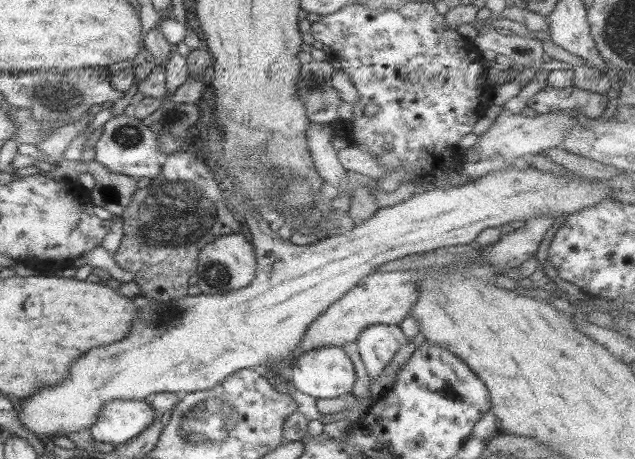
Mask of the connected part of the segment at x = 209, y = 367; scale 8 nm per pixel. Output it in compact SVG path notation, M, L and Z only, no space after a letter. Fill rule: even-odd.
M216 121L210 123L208 142L210 142L211 160L209 164L211 165L212 176L215 177L216 182L218 182L222 191L230 192L230 198L236 199L234 200L234 204L236 204L236 208L238 208L238 212L240 212L239 214L243 215L244 220L246 220L246 223L244 223L246 226L245 231L249 235L250 241L253 244L257 260L256 276L254 276L254 280L252 280L252 282L250 282L246 288L230 291L223 295L206 295L202 293L195 296L186 295L178 299L156 301L154 303L151 302L148 303L148 305L146 305L144 308L138 308L136 315L134 315L134 319L132 319L132 327L130 327L130 331L124 335L124 339L114 341L112 344L108 344L108 346L98 346L98 348L94 348L92 352L86 352L86 354L84 354L84 356L82 356L78 362L72 362L72 366L70 366L70 369L68 369L68 378L62 379L62 381L60 381L60 383L56 383L56 385L48 385L46 388L40 388L32 393L29 398L22 400L22 404L20 404L20 408L18 408L18 410L20 410L18 420L20 421L20 424L26 428L26 430L29 430L32 434L36 435L36 437L60 437L63 435L68 435L72 432L80 432L80 430L83 429L90 429L95 422L99 420L99 415L101 414L103 407L109 401L148 401L154 394L158 393L178 393L183 395L185 393L211 390L236 371L250 367L256 369L267 366L268 363L288 363L288 361L292 359L292 355L294 355L294 349L296 349L296 347L302 343L302 337L304 337L306 329L310 328L310 325L316 321L318 317L320 317L320 313L324 313L324 311L326 311L326 309L328 309L332 303L340 300L342 296L344 296L350 289L352 289L352 287L354 287L354 285L358 285L358 281L376 271L376 267L378 267L378 265L382 265L388 261L402 259L408 255L432 253L437 248L442 248L444 246L456 246L458 244L474 245L476 237L483 230L490 227L496 228L502 226L502 224L514 222L514 220L526 221L528 218L534 218L534 216L548 216L548 214L550 214L550 216L561 216L562 214L569 215L573 212L578 212L579 210L595 206L596 204L604 203L608 200L616 201L615 195L612 193L612 189L610 189L610 187L606 187L607 183L604 182L604 180L584 177L580 173L574 175L573 173L566 171L562 171L562 174L557 176L548 171L540 171L532 164L529 164L526 169L518 169L518 167L514 167L514 165L510 163L506 164L506 167L500 171L495 171L492 174L478 177L476 180L470 181L470 183L460 185L460 187L450 187L448 189L435 188L429 192L413 194L409 200L402 203L396 203L396 205L382 207L381 209L379 208L370 219L357 223L356 226L350 231L340 232L337 235L326 237L324 240L315 241L310 244L300 246L297 245L294 240L284 240L280 238L278 232L272 231L268 221L266 221L264 217L258 213L258 209L256 209L256 207L254 207L254 205L247 200L247 197L242 192L239 192L239 189L234 185L234 183L232 183L232 181L230 181L230 177L228 177L228 175L226 175L226 171L222 169L222 163L218 161L220 154L222 154L222 144L224 144L224 141L222 141L222 129L218 127L218 123L216 123Z

